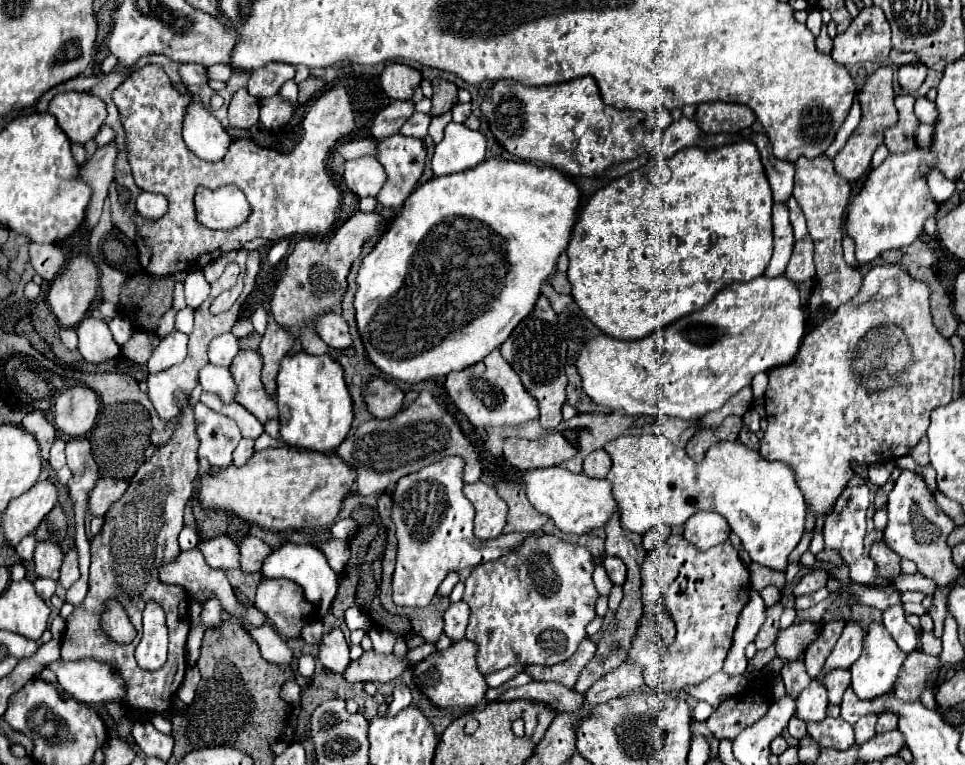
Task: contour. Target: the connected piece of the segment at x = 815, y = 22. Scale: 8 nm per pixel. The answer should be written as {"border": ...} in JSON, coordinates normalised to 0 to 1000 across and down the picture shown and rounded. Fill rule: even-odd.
{"border":[[[837,10],[837,26],[835,26],[837,39],[848,47],[850,44],[850,34],[852,34],[852,21],[850,21],[850,10]]]}

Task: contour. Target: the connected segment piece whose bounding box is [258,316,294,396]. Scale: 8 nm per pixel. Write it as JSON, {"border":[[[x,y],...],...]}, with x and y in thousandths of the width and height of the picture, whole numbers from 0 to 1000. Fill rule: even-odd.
{"border":[[[278,413],[278,429],[276,437],[272,439],[267,463],[272,465],[272,502],[276,505],[276,512],[282,518],[286,510],[286,489],[288,489],[288,476],[290,468],[296,465],[303,455],[303,439],[290,429],[282,413]]]}

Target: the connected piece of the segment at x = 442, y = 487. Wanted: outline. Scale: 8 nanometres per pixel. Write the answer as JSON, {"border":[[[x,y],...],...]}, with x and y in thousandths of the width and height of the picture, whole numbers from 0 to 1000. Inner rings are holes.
{"border":[[[464,596],[456,604],[450,604],[429,620],[423,620],[412,627],[410,641],[406,643],[406,682],[410,688],[412,703],[412,727],[410,727],[410,745],[406,756],[408,769],[408,787],[412,792],[431,792],[439,795],[450,782],[452,769],[462,756],[464,748],[475,748],[481,742],[491,742],[499,735],[514,732],[522,727],[526,719],[535,716],[541,706],[549,703],[551,698],[520,698],[510,708],[499,708],[489,698],[489,659],[479,646],[479,614],[481,601],[477,596]]]}

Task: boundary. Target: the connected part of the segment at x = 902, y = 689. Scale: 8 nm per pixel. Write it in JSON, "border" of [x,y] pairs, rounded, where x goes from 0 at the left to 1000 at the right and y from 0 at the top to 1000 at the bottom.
{"border":[[[947,850],[939,858],[937,873],[933,873],[933,884],[928,889],[928,910],[935,915],[951,912],[958,902],[962,881],[966,881],[972,871],[972,860],[958,855],[955,850]]]}

